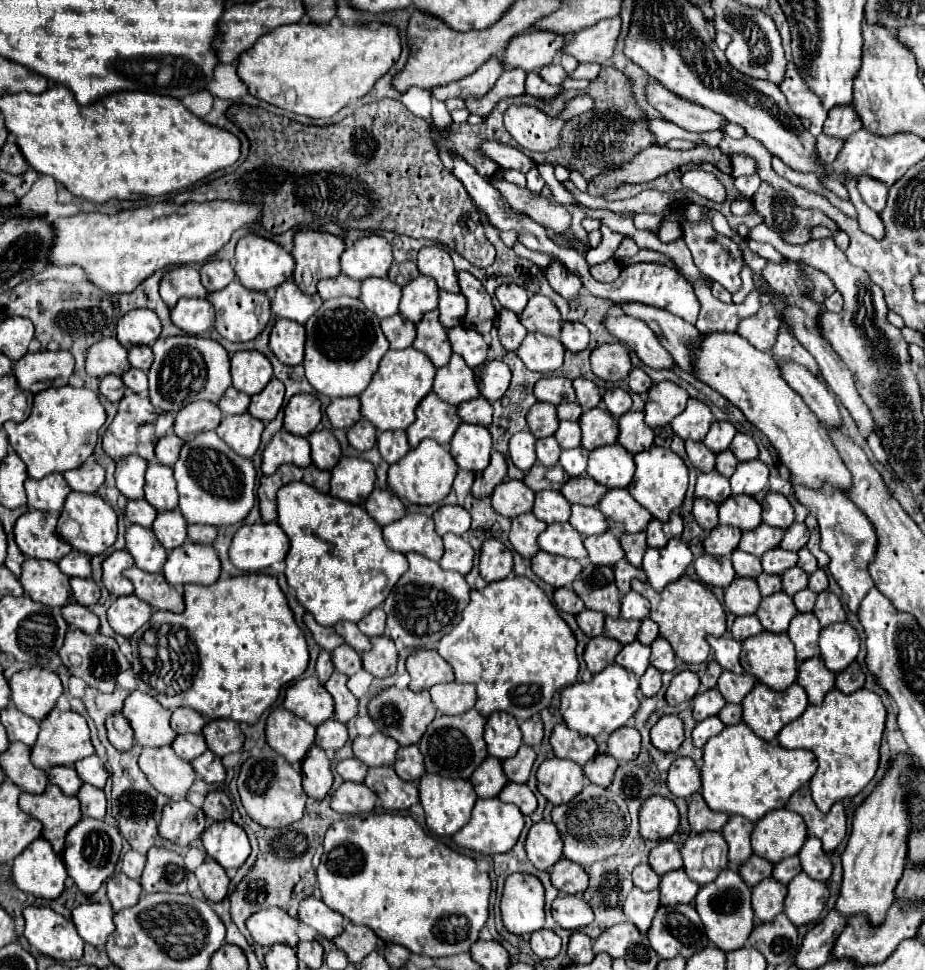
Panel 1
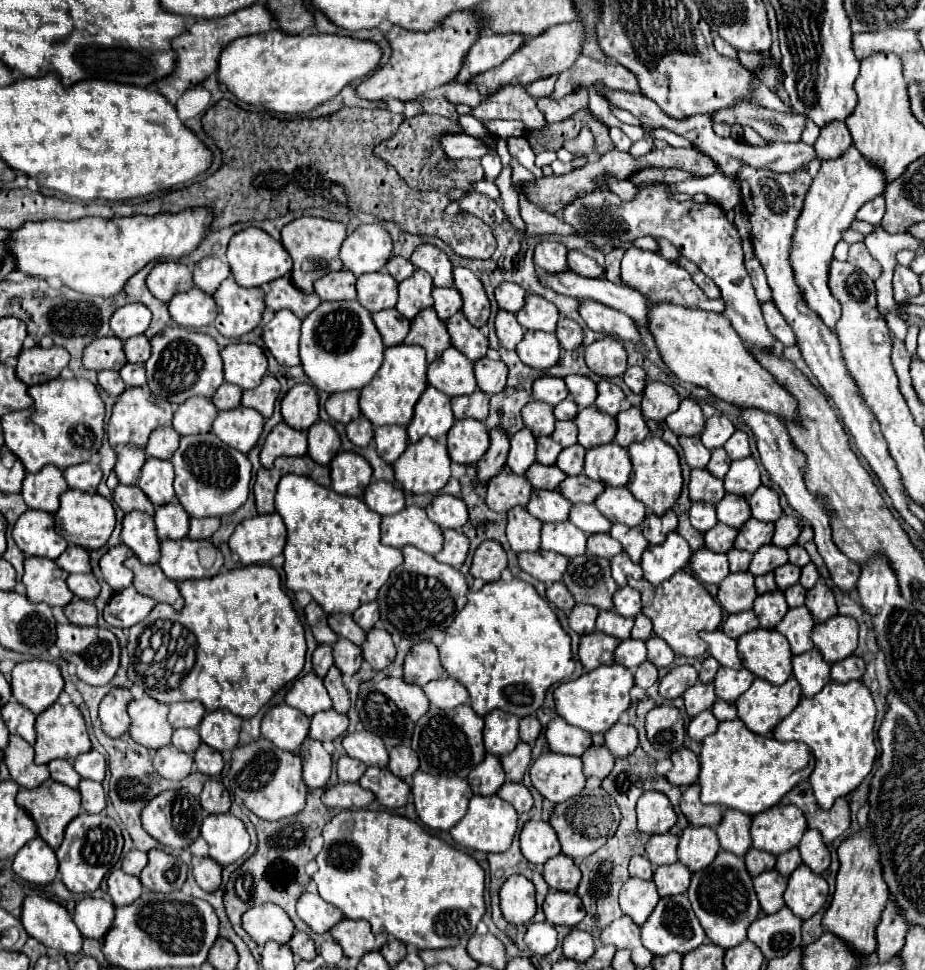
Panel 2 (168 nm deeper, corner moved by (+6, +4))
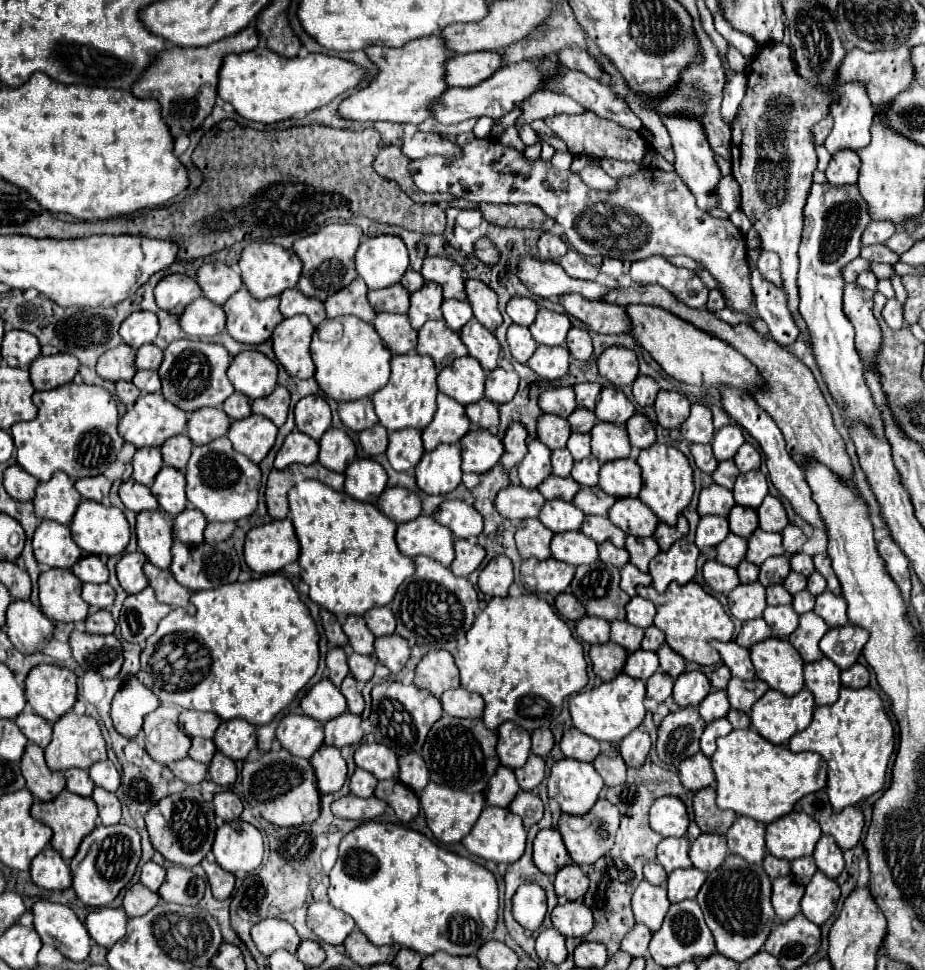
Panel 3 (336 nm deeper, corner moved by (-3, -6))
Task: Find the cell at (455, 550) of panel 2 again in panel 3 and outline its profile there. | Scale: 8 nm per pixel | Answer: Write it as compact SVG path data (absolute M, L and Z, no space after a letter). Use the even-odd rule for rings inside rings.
M454 539L454 551L456 551L456 557L454 557L450 569L458 577L468 577L482 563L482 559L486 555L486 551L480 545L476 545L468 539Z

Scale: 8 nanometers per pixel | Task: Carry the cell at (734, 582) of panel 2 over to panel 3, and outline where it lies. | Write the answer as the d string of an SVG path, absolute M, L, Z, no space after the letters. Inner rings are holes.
M758 581L748 585L738 585L734 591L730 591L728 605L730 605L730 613L742 623L762 617L762 611L766 609L764 585L760 585Z

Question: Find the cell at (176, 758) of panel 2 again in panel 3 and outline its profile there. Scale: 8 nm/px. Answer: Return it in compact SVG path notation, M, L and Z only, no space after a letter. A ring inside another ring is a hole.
M184 757L172 765L172 773L176 773L176 777L180 777L180 781L184 781L186 785L198 785L206 779L208 767L194 759Z

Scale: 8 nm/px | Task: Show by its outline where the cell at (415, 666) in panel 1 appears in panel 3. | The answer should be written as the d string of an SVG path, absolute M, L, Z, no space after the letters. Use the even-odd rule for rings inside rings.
M430 651L416 667L414 685L440 697L448 689L460 687L454 657L448 651Z

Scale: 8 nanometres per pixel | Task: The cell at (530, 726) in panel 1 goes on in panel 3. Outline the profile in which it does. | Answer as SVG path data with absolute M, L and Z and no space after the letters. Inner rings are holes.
M534 729L532 731L532 753L534 755L540 755L540 757L546 757L550 753L554 745L554 737L552 737L552 731L550 729Z

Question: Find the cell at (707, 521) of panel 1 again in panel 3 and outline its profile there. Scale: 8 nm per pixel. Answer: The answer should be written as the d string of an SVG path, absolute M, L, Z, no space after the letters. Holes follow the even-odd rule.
M708 515L702 517L696 529L696 545L702 547L716 547L720 541L724 541L728 537L730 529L728 529L728 519L726 517L716 517L716 515Z

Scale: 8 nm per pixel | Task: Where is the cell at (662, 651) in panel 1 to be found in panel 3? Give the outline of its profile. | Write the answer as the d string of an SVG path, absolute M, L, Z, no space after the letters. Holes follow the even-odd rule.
M662 645L656 653L660 657L660 669L666 675L670 675L670 677L676 679L684 671L684 659L676 651L672 651L668 645Z

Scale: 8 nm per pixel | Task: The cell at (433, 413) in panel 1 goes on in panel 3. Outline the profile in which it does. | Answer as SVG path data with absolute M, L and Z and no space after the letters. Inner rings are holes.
M438 393L438 411L434 413L432 423L422 431L424 449L432 451L442 443L458 443L468 429L470 421L464 413L464 407L452 397Z

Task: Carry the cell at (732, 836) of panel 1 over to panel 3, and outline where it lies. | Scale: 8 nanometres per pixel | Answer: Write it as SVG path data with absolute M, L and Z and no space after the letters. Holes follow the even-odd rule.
M738 817L726 833L730 853L740 855L748 863L760 863L766 855L764 833L766 825L760 825L760 821L752 821L750 817Z

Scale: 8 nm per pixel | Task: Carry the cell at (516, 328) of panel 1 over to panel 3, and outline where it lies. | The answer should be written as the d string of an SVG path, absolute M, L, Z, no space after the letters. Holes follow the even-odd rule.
M514 323L508 327L508 345L510 345L512 357L518 363L526 363L532 357L532 353L536 351L536 347L538 347L538 343L530 335L528 327L514 325Z

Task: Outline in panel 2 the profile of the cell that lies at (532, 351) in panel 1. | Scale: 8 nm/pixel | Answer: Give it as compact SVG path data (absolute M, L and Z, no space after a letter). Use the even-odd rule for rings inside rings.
M527 331L517 345L519 359L533 369L549 369L559 361L561 347L555 333Z

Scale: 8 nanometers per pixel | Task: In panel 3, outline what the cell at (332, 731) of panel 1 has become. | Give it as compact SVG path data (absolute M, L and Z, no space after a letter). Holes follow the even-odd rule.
M348 711L340 717L330 719L324 725L324 733L326 733L324 743L332 745L332 747L338 747L338 749L342 749L346 745L360 743L360 739L364 737L364 731L362 731L360 723L362 723L362 719L358 715L348 713Z

